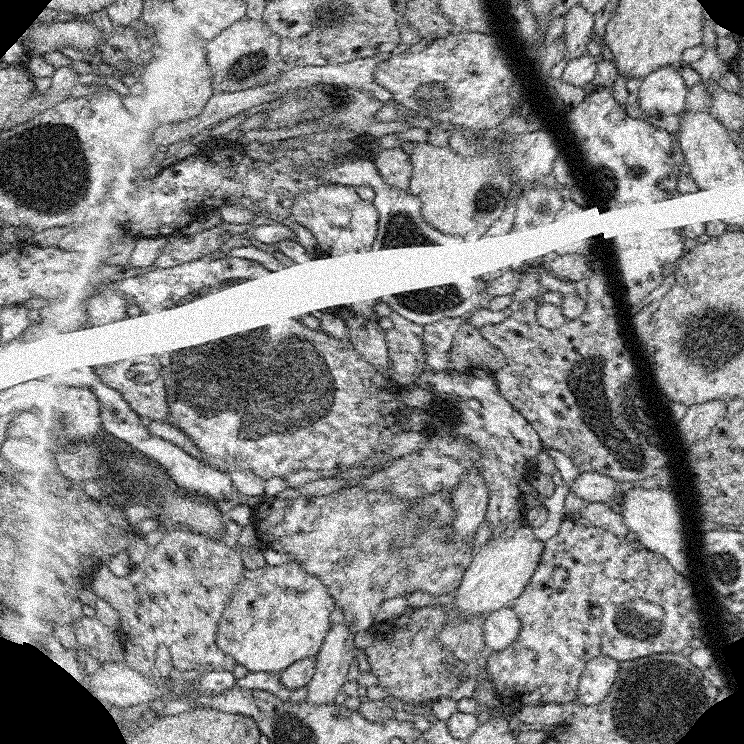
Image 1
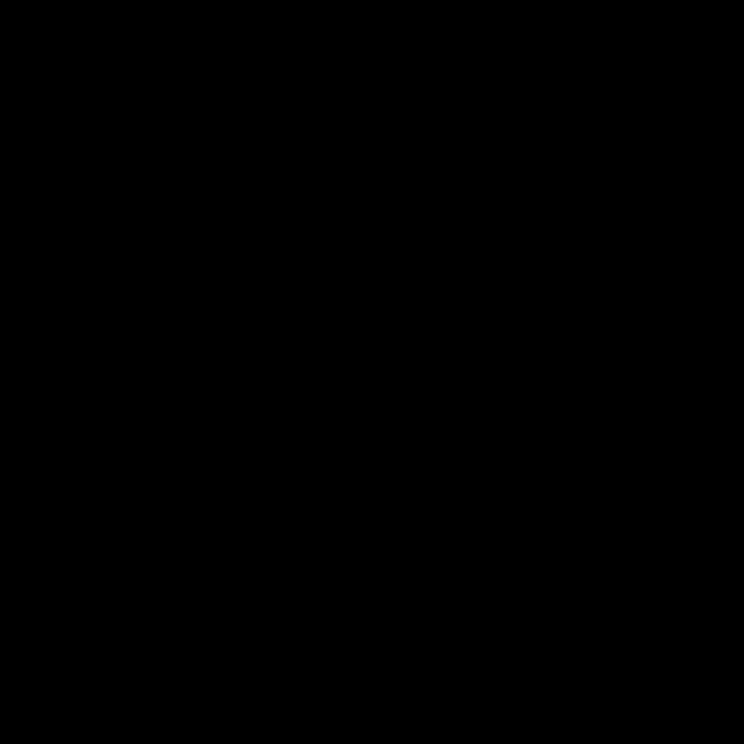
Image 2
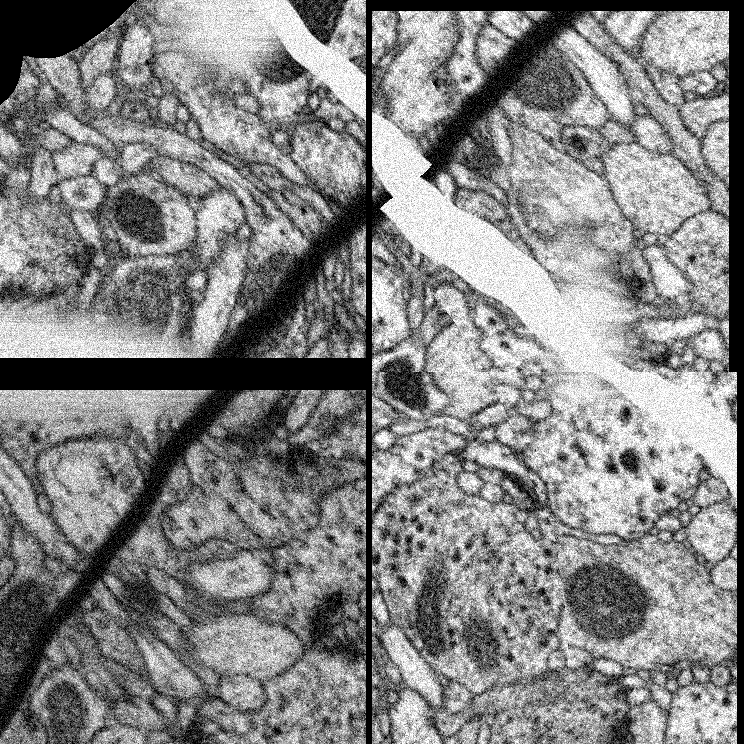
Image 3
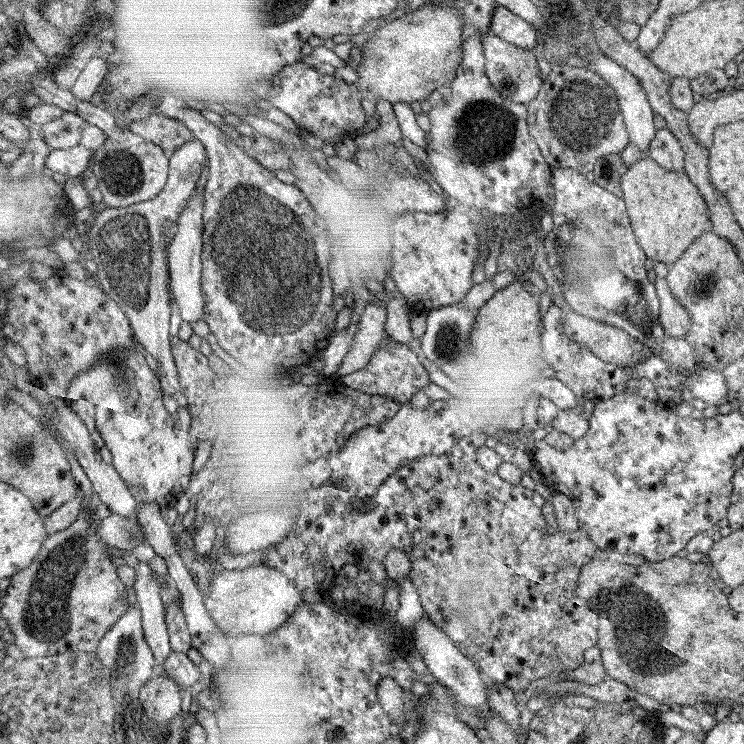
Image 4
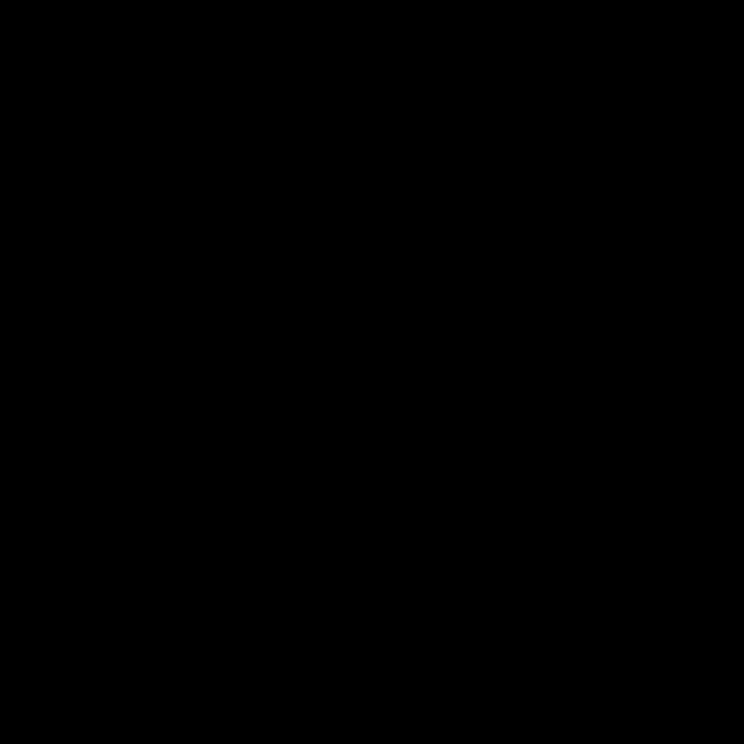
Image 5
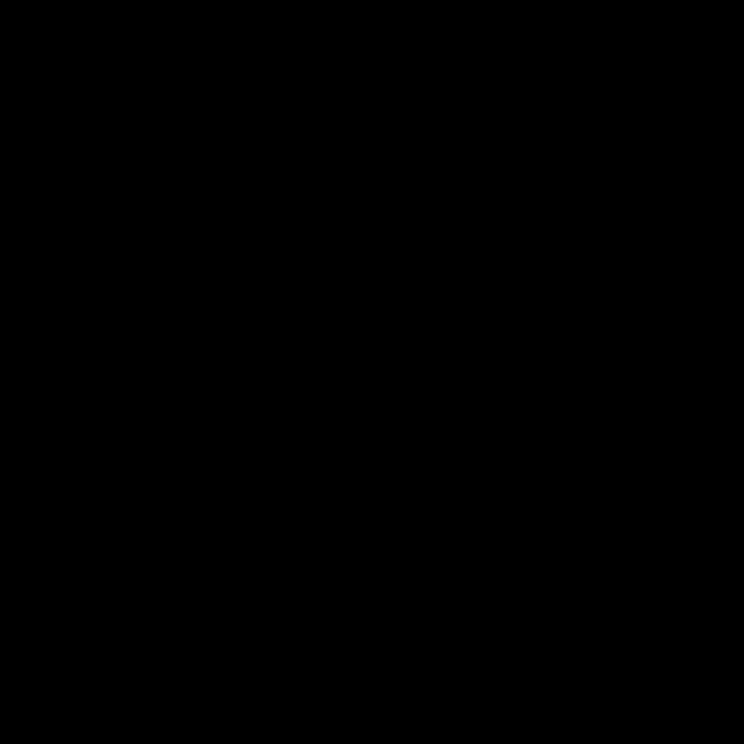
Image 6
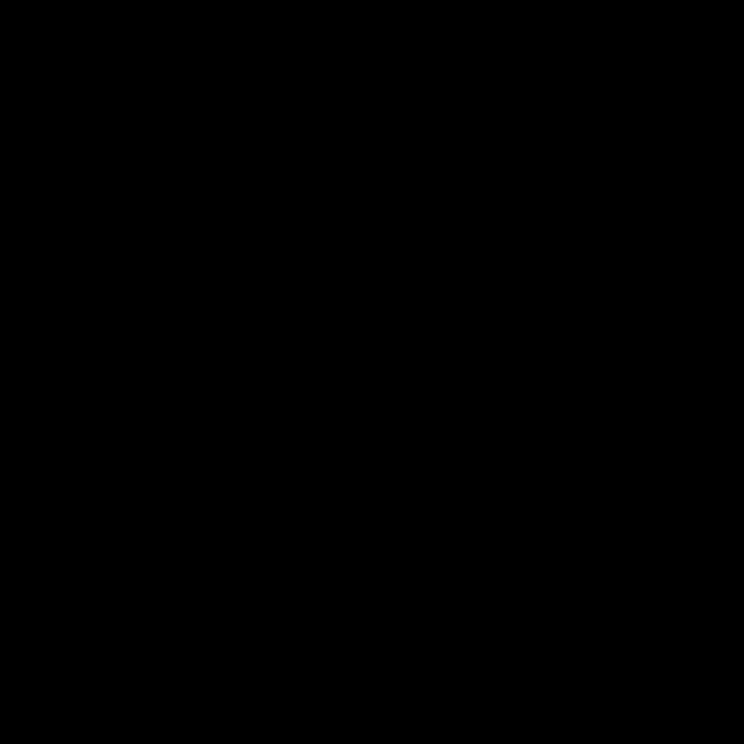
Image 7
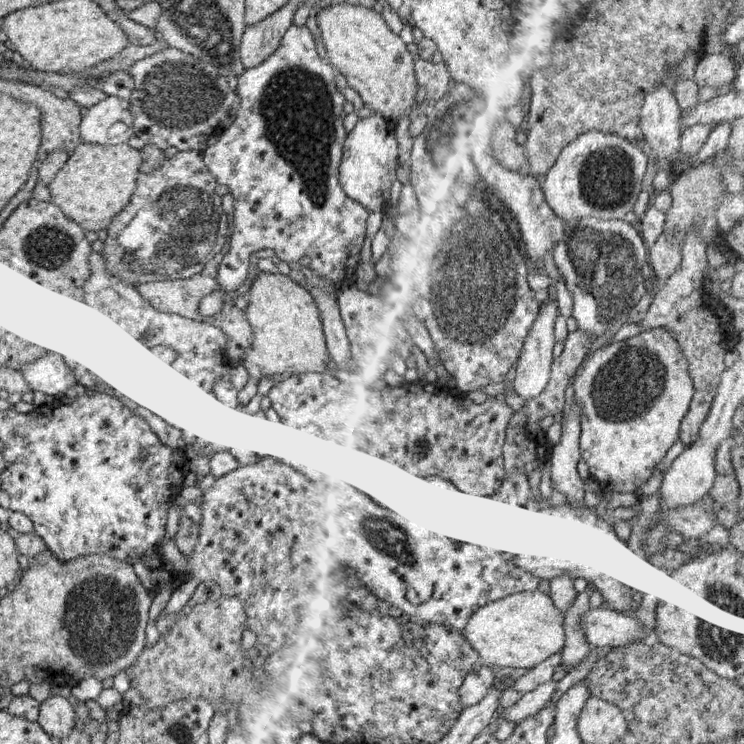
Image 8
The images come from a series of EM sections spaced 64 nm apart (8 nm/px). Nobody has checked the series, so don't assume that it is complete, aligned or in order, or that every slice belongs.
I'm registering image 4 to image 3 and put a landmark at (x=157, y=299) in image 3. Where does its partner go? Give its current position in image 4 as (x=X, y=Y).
(x=138, y=245)

